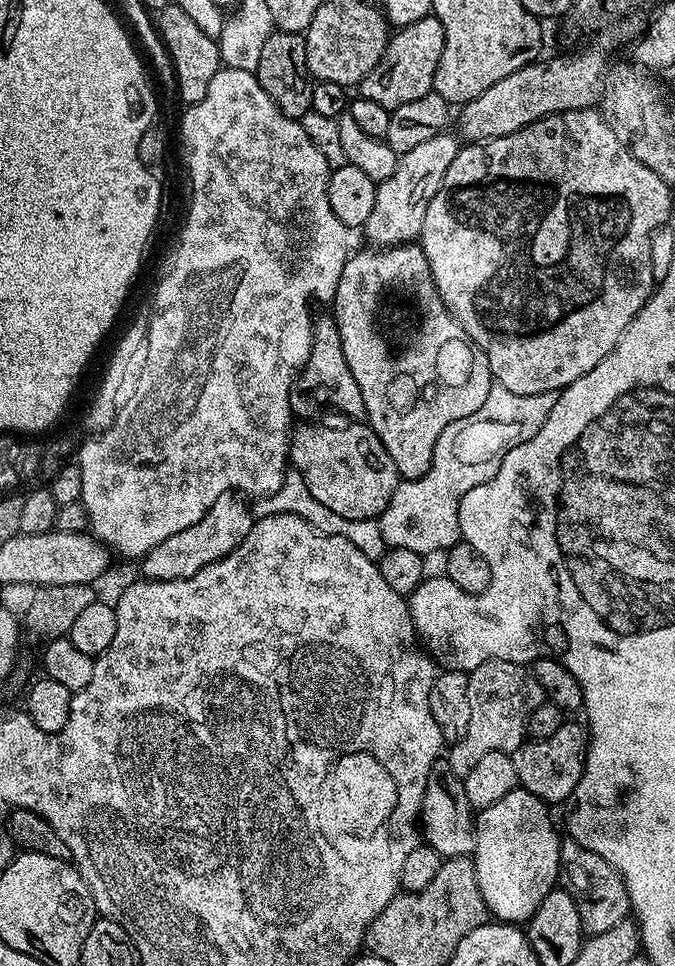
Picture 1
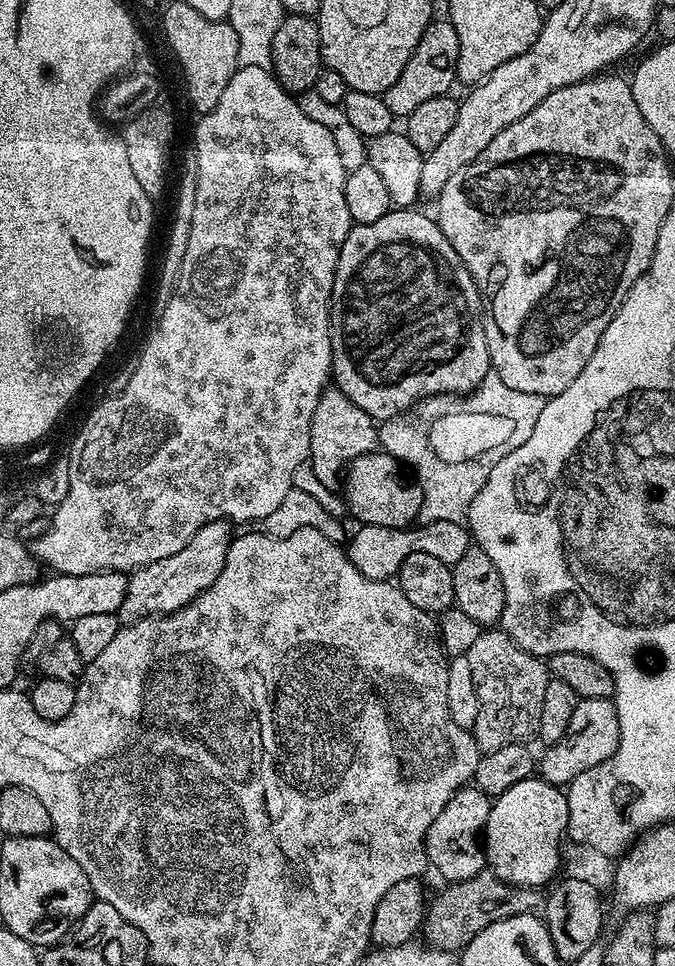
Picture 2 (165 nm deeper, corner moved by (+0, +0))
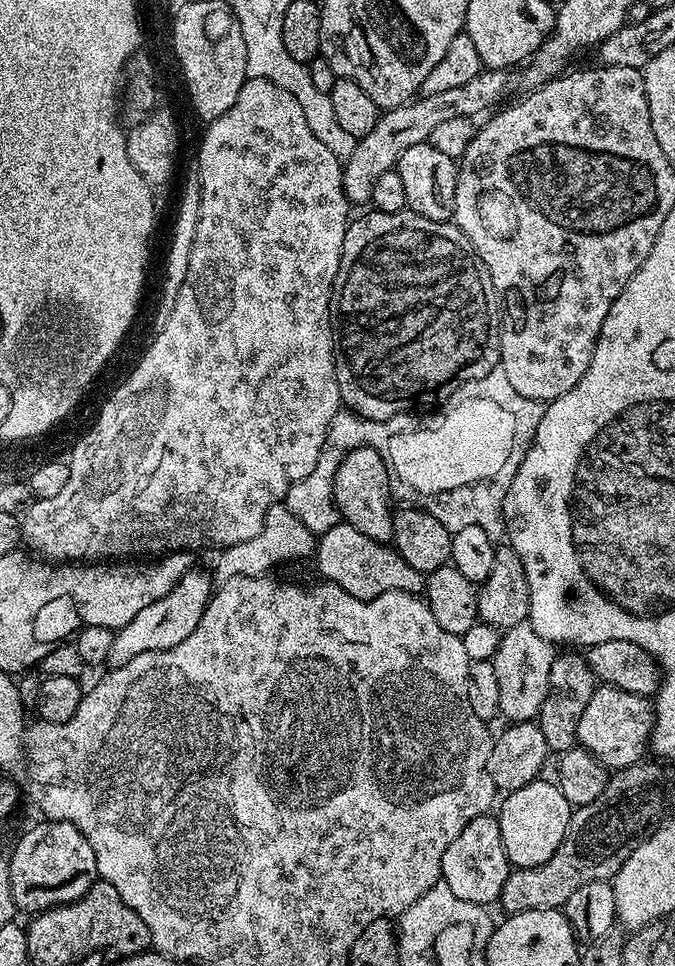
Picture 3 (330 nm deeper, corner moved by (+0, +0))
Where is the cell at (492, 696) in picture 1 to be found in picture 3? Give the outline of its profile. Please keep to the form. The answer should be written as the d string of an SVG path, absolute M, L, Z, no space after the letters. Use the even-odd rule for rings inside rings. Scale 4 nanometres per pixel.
M527 622L507 629L501 636L504 637L501 638L496 653L491 653L490 656L494 674L498 678L499 715L505 716L505 721L514 724L535 721L548 693L550 666L558 655L557 649Z

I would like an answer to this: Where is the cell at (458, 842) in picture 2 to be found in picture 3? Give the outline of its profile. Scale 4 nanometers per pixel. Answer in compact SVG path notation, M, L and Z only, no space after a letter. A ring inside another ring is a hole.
M485 814L474 818L446 846L446 854L442 854L442 870L440 871L442 882L450 886L453 894L458 894L466 902L474 902L485 906L492 906L499 901L502 894L502 886L506 882L510 871L506 846L502 842L502 830L500 821L495 815Z

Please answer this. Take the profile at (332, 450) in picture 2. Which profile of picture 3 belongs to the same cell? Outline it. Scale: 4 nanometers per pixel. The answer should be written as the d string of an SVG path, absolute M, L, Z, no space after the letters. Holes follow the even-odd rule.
M367 446L356 448L341 456L340 465L334 474L334 494L332 502L340 511L343 523L354 526L354 530L366 534L366 538L374 538L381 542L392 539L392 484L387 460L376 448Z

